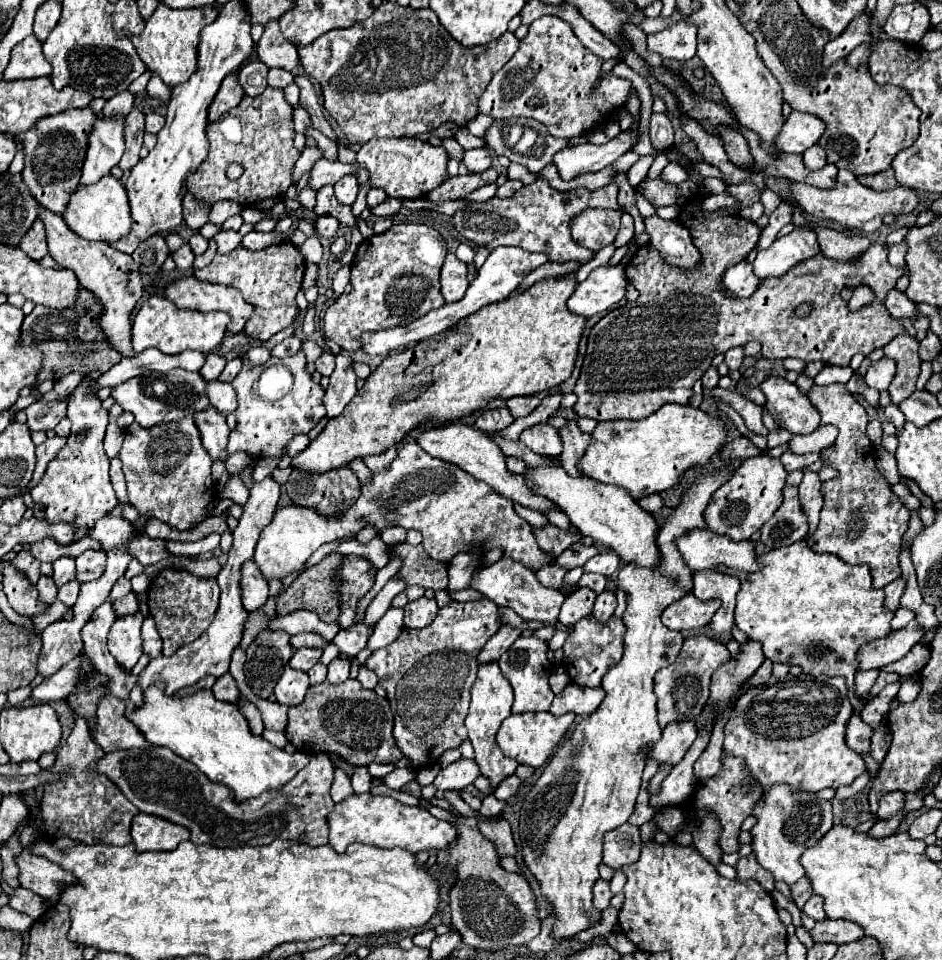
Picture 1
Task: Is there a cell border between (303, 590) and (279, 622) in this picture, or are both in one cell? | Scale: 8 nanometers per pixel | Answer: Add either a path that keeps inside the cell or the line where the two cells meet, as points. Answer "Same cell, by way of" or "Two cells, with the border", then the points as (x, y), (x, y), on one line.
Two cells, with the border (277, 613), (287, 614), (291, 611), (298, 610), (314, 611), (319, 616), (319, 619), (321, 619), (322, 622), (328, 624), (338, 622)

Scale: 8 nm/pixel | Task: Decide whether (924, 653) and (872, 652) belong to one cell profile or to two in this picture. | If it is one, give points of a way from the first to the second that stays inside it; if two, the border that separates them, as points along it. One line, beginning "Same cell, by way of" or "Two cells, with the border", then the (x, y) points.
Two cells, with the border (880, 670), (882, 667), (900, 661), (909, 653), (914, 645), (921, 642)

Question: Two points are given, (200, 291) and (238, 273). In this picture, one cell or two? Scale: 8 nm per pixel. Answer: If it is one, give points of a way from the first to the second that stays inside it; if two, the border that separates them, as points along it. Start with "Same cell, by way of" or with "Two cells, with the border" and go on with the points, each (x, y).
Two cells, with the border (194, 275), (199, 281), (218, 283), (238, 289), (243, 299), (256, 307), (255, 313), (253, 313), (249, 322), (245, 325), (243, 332)

